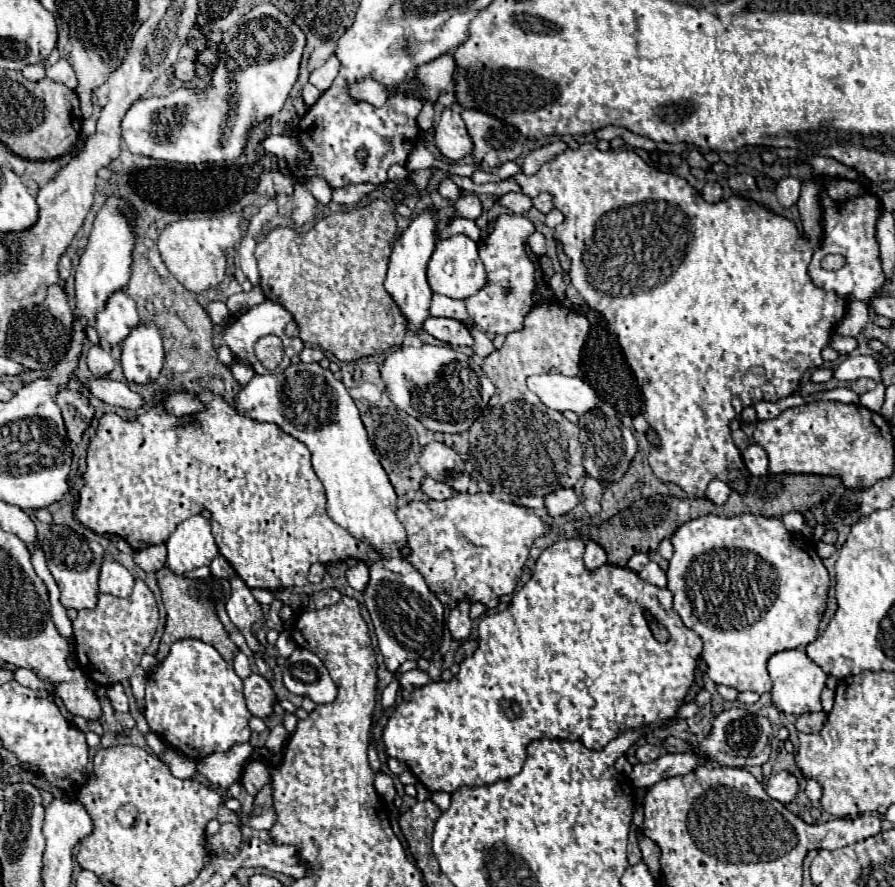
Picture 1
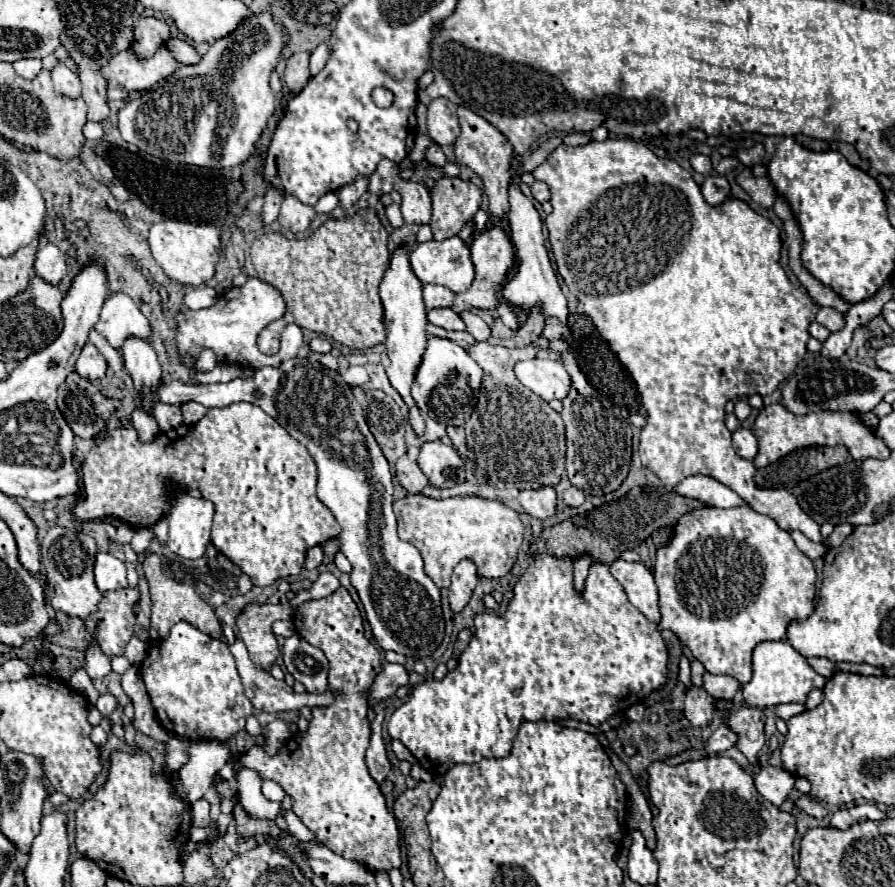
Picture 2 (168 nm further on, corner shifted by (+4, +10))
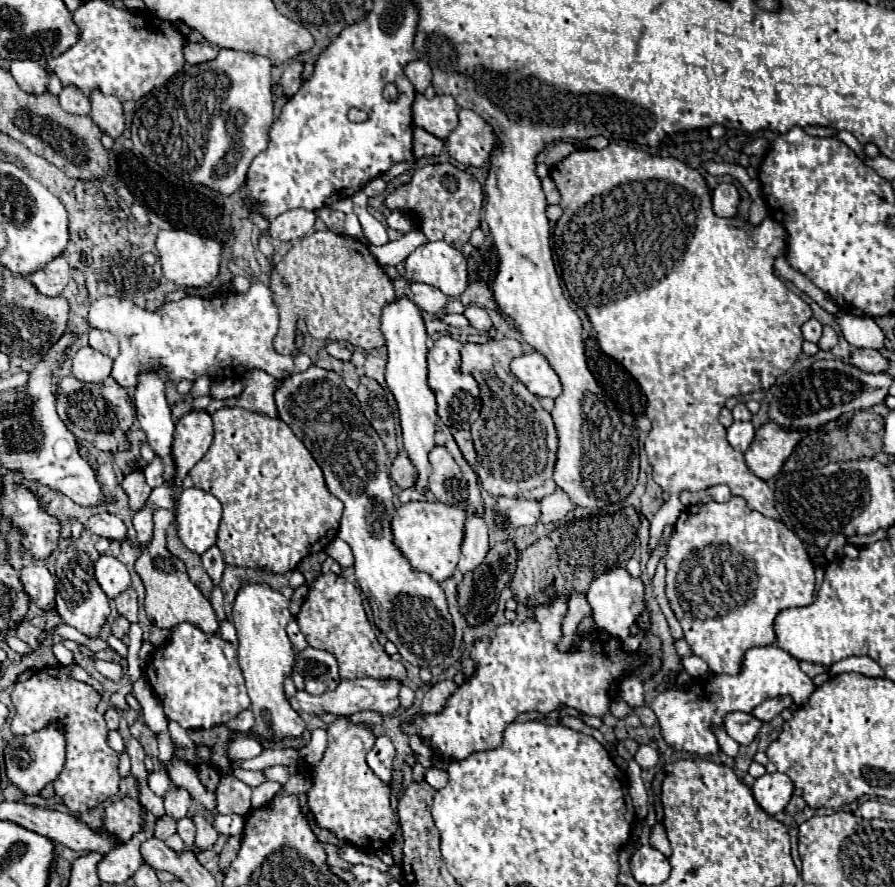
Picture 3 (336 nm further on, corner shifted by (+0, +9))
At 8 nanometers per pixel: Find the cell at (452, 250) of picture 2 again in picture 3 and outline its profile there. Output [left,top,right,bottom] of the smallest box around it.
[406,242,468,298]

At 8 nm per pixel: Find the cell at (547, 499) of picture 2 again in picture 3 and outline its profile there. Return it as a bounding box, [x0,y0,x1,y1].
[498,498,540,526]

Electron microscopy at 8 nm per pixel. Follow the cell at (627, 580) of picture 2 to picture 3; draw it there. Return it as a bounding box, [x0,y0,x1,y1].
[586,568,648,640]

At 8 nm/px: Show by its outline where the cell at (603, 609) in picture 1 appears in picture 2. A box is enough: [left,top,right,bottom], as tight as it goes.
[386,553,668,775]

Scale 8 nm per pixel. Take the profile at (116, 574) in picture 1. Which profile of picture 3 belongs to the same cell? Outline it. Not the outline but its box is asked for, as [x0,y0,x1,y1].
[94,554,130,598]

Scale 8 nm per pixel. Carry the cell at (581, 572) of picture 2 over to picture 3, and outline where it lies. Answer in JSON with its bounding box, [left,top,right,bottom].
[560,592,592,650]

